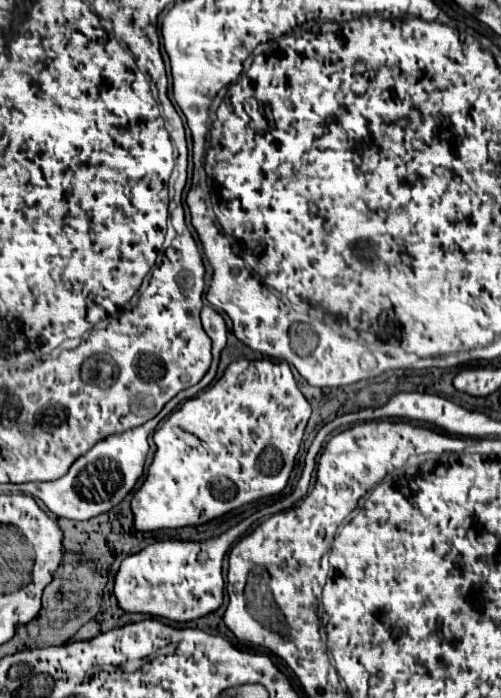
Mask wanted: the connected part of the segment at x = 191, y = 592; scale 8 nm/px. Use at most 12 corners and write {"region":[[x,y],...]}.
{"region":[[252,516],[208,540],[124,558],[126,612],[176,622],[222,604],[224,554]]}

